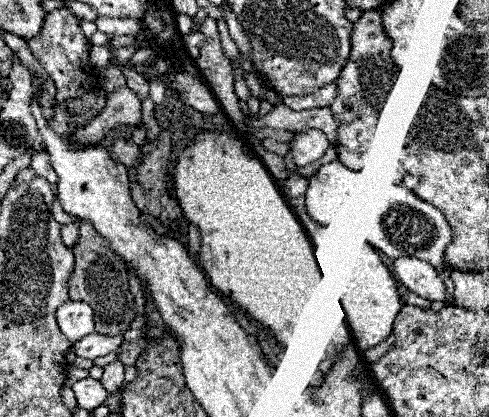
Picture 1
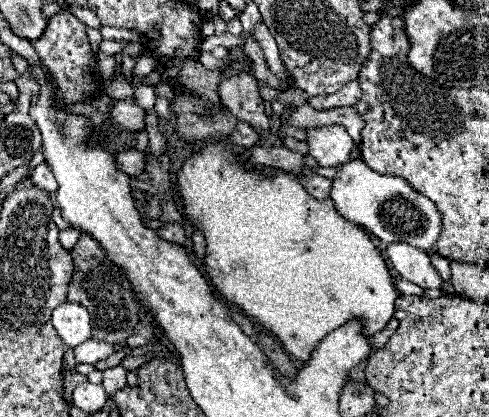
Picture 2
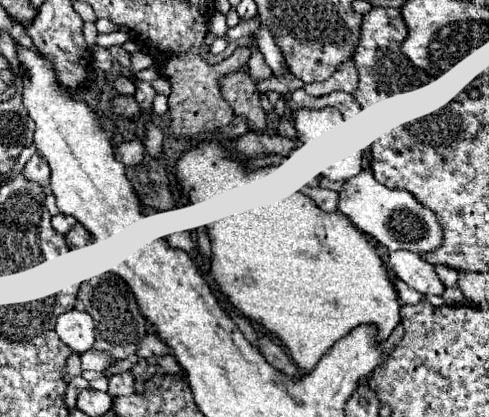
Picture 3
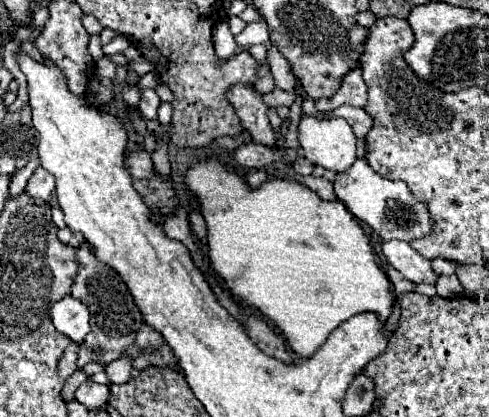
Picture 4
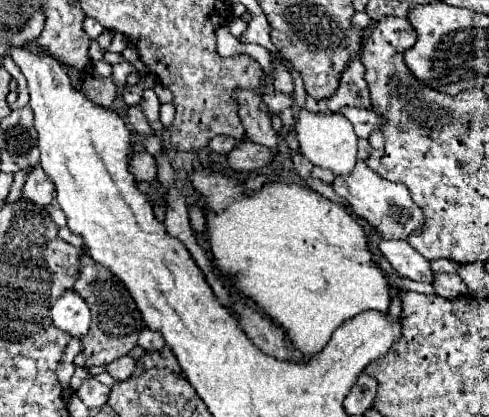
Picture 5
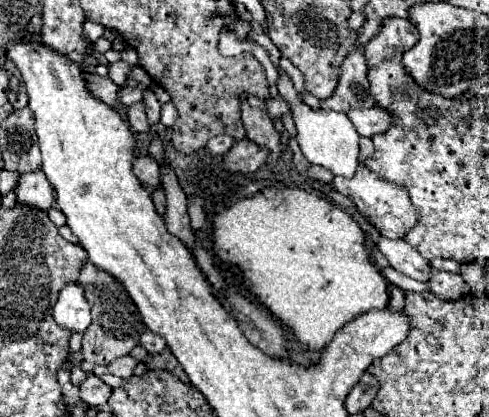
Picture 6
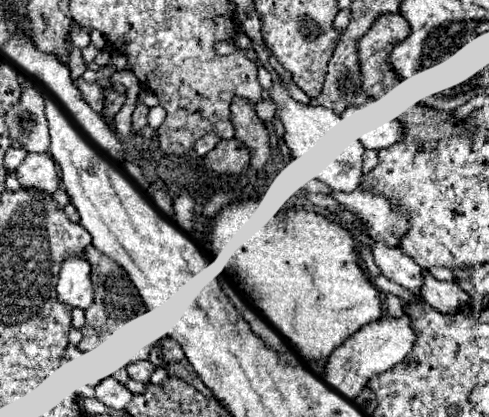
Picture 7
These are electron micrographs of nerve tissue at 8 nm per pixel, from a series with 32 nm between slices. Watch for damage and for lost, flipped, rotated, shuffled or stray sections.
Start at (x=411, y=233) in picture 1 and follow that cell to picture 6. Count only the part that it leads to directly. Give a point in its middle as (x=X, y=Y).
(x=388, y=206)

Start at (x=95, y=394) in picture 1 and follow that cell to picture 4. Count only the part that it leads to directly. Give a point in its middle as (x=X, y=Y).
(x=92, y=395)

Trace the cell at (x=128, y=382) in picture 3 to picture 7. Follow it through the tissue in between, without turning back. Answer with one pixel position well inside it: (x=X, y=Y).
(x=141, y=372)

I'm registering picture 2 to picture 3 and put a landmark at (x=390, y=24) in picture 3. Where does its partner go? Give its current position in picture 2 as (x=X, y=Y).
(x=395, y=34)

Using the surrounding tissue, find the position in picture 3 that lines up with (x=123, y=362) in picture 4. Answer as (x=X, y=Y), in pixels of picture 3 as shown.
(x=128, y=372)

